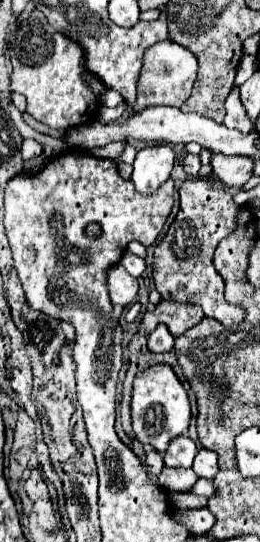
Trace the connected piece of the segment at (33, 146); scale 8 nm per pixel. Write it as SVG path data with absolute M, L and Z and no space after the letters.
M24 139L24 143L20 148L20 153L24 161L34 159L43 153L43 148L40 143L34 139Z

